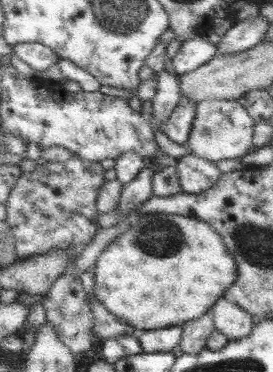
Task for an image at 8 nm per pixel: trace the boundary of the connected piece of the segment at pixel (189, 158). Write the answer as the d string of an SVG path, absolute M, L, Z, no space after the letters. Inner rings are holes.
M192 153L180 158L176 167L179 171L182 191L192 194L213 188L223 174L216 167L216 163Z

